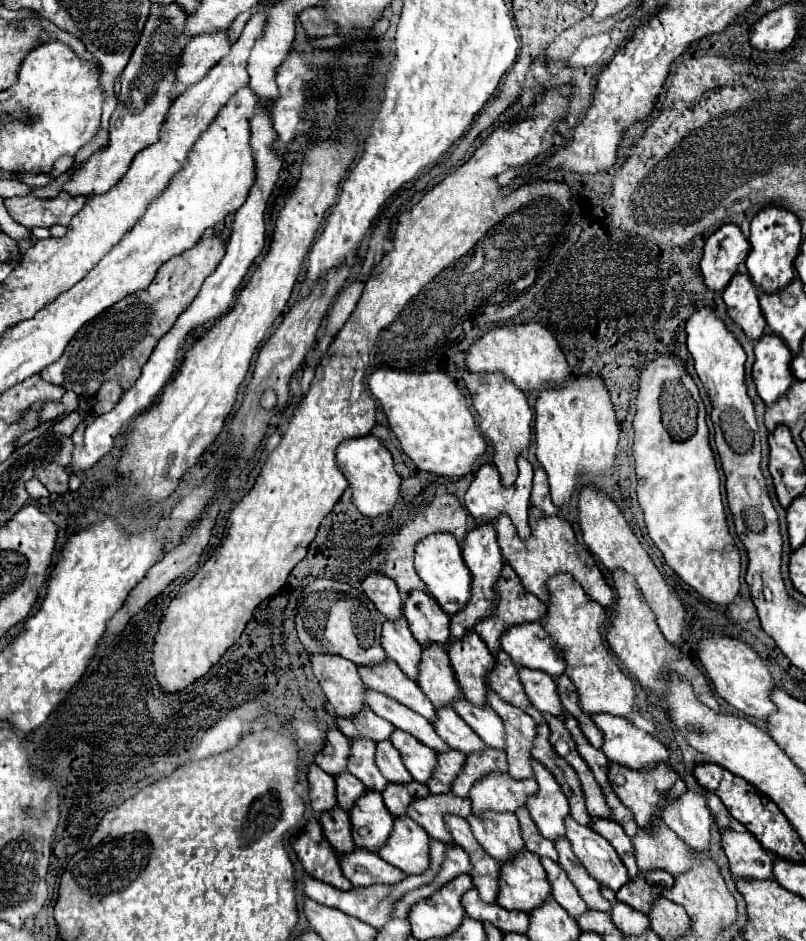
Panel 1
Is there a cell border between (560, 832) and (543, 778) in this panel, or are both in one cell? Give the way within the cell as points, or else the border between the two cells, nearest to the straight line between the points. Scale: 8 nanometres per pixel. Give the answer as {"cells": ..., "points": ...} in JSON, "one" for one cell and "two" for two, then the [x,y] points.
{"cells":"one","points":[[549,805]]}

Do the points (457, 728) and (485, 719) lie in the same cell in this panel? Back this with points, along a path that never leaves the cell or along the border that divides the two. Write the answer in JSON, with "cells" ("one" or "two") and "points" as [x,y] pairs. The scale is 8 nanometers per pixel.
{"cells":"two","points":[[454,709],[462,717],[462,720],[476,732],[477,737],[480,737],[481,741],[489,747]]}

